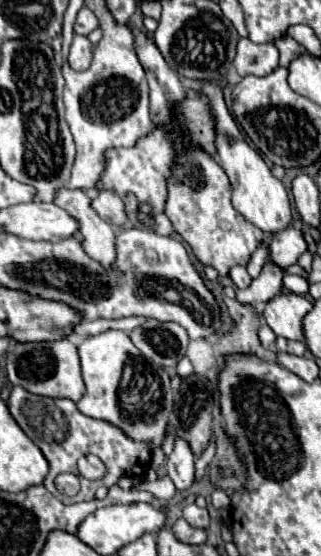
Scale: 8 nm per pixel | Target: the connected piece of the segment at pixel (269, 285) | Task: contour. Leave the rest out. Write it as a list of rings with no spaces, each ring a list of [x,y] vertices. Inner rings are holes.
[[[267,262],[263,266],[259,278],[255,278],[249,288],[237,290],[237,300],[247,302],[251,306],[265,304],[267,300],[271,300],[273,296],[277,296],[283,290],[283,276],[285,276],[283,268]]]

